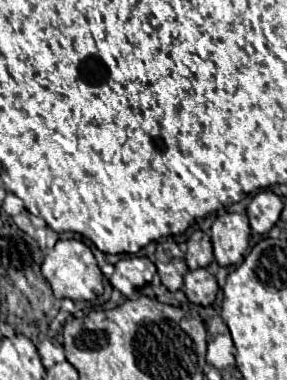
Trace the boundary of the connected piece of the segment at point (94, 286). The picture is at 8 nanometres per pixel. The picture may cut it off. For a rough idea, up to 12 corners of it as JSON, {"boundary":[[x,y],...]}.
{"boundary":[[58,240],[42,262],[56,298],[94,300],[104,292],[92,250]]}

